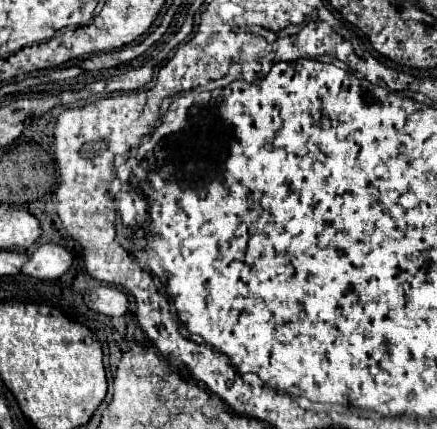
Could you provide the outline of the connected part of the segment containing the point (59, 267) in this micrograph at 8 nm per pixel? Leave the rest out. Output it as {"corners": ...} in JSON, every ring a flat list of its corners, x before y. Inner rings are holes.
{"corners":[[45,243,35,253,29,255,29,261,23,265,21,273,35,279,57,279,73,265,73,253,57,243]]}

